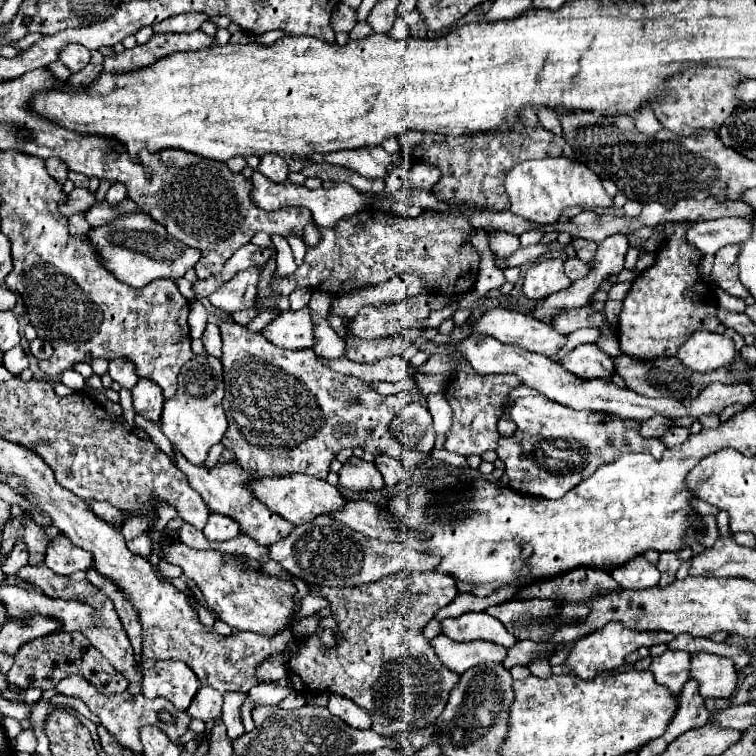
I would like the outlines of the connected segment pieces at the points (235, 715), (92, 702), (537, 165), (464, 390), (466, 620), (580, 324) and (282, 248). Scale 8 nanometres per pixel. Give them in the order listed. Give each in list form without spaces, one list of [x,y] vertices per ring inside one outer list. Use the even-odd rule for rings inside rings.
[[[226,692],[223,695],[221,717],[226,725],[228,738],[231,742],[244,734],[240,708],[247,697],[247,693],[239,692]]]
[[[71,675],[71,677],[65,677],[63,681],[59,681],[59,685],[57,685],[55,689],[57,689],[60,694],[83,699],[85,705],[91,709],[91,713],[95,713],[95,715],[101,719],[103,727],[105,727],[123,747],[129,747],[129,751],[133,751],[133,753],[141,753],[141,751],[143,751],[141,741],[139,741],[139,729],[141,729],[143,725],[159,725],[171,741],[177,741],[177,739],[187,731],[187,725],[189,725],[189,721],[191,721],[189,713],[179,713],[179,711],[171,705],[171,701],[161,699],[161,697],[159,697],[159,699],[147,699],[147,697],[143,697],[139,683],[129,683],[129,689],[127,689],[127,691],[123,691],[123,693],[119,693],[119,695],[109,695],[109,697],[107,697],[107,695],[97,693],[97,689],[95,689],[91,683],[87,683],[83,677]],[[161,709],[163,709],[163,711],[169,711],[169,713],[173,715],[173,723],[163,723],[163,721],[159,719],[159,711],[161,711]]]
[[[564,156],[527,160],[515,165],[505,177],[505,189],[509,193],[509,210],[537,225],[554,225],[565,207],[613,207],[613,199],[607,195],[601,179],[589,167],[574,163]],[[553,201],[557,201],[557,207],[551,207]]]
[[[461,365],[459,373],[455,373],[455,377],[447,385],[447,395],[449,395],[447,401],[453,409],[453,425],[447,431],[445,449],[465,457],[481,455],[489,449],[497,449],[497,441],[499,441],[497,421],[501,417],[499,405],[503,405],[503,397],[507,397],[507,393],[511,393],[515,387],[521,387],[521,385],[523,383],[519,383],[511,375],[505,375],[503,381],[495,385],[491,377],[481,377],[471,369],[467,369],[465,365]]]
[[[465,613],[455,619],[443,619],[443,635],[453,641],[491,641],[503,645],[505,649],[515,645],[515,637],[503,629],[503,623],[487,613]]]
[[[591,305],[583,307],[583,309],[573,309],[573,311],[565,311],[561,315],[557,315],[551,325],[563,333],[563,335],[569,335],[577,329],[583,329],[583,327],[601,327],[605,323],[605,315],[603,311],[597,311],[595,315],[595,309]]]
[[[275,235],[271,239],[273,239],[275,247],[279,247],[277,249],[277,271],[275,271],[273,277],[275,279],[281,279],[281,277],[287,277],[291,271],[295,271],[297,265],[293,261],[293,253],[291,253],[291,247],[289,247],[287,239],[285,237],[279,237],[279,235]]]

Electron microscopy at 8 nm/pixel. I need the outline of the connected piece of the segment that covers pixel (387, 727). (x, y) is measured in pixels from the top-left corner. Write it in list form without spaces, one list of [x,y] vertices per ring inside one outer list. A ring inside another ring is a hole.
[[[401,571],[397,575],[389,575],[381,581],[359,585],[359,587],[317,587],[313,595],[327,597],[331,601],[329,609],[345,633],[343,641],[337,641],[337,647],[325,647],[317,635],[307,639],[301,649],[289,659],[289,681],[291,687],[299,695],[307,695],[313,691],[327,691],[333,695],[341,695],[351,699],[355,705],[363,707],[371,719],[373,727],[379,735],[395,735],[409,733],[411,729],[423,729],[437,721],[443,707],[447,705],[449,691],[457,685],[459,675],[449,671],[433,653],[429,641],[423,637],[423,627],[433,619],[433,615],[449,605],[457,597],[457,585],[453,577],[447,577],[439,571],[423,571],[423,573],[407,573]]]

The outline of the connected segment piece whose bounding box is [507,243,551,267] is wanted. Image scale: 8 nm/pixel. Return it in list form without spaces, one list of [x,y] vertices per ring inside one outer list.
[[[543,243],[537,245],[529,245],[529,247],[519,247],[511,257],[507,257],[507,267],[521,267],[521,265],[529,265],[537,259],[541,259],[545,253],[549,253],[551,249]]]

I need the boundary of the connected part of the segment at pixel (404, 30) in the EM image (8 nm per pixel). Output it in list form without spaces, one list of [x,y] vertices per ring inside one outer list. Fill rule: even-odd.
[[[401,17],[395,19],[395,25],[393,25],[393,29],[391,29],[389,35],[391,35],[393,39],[407,39],[407,37],[409,37],[409,27],[405,25],[405,21],[403,21]]]

